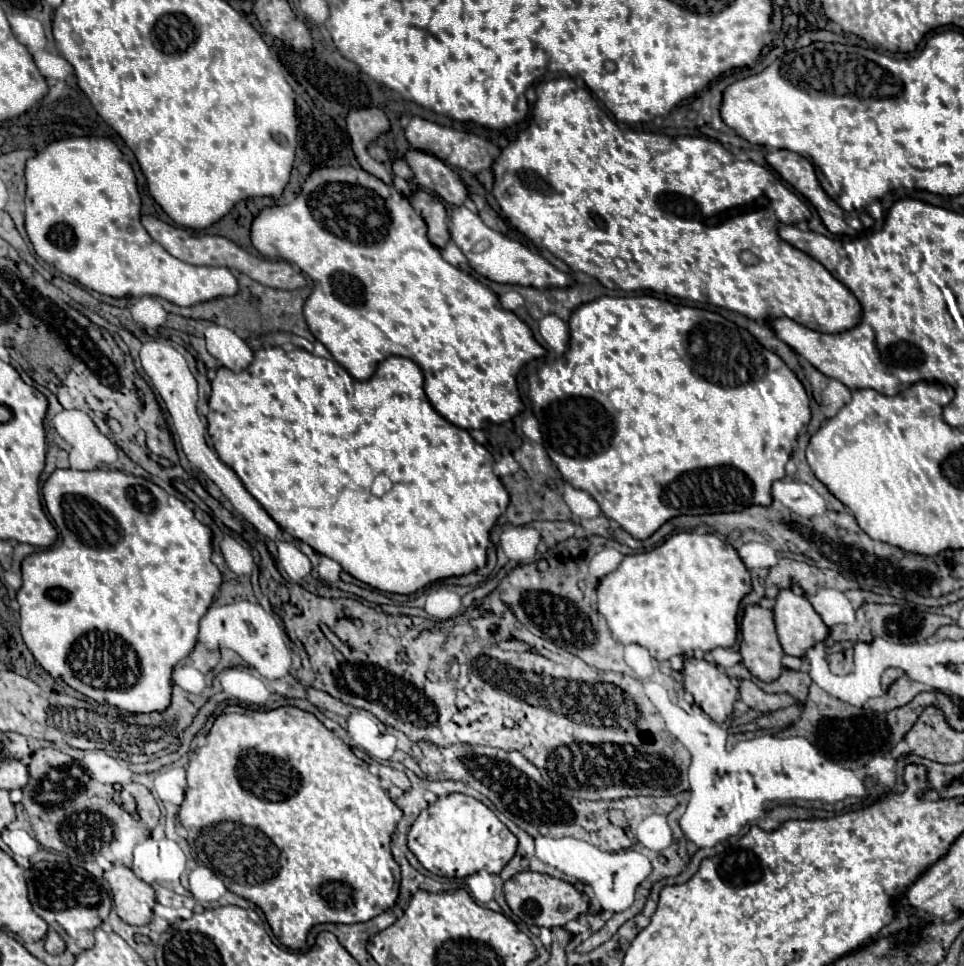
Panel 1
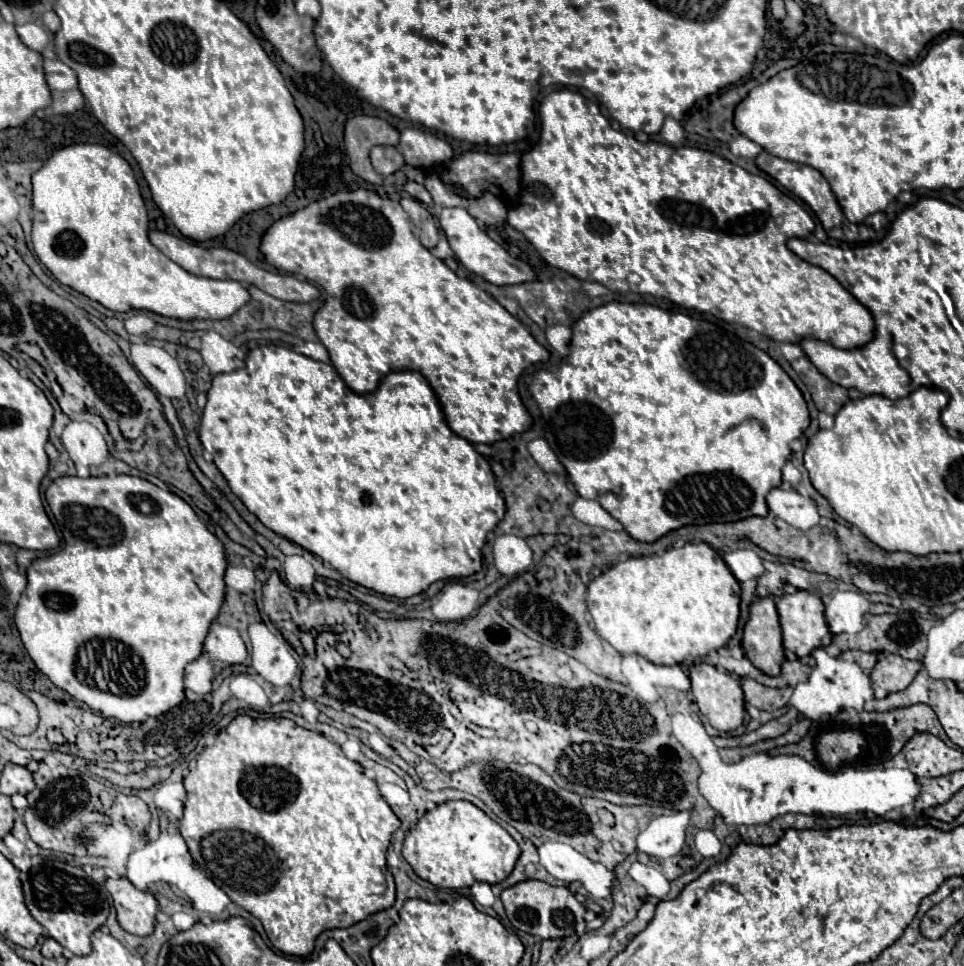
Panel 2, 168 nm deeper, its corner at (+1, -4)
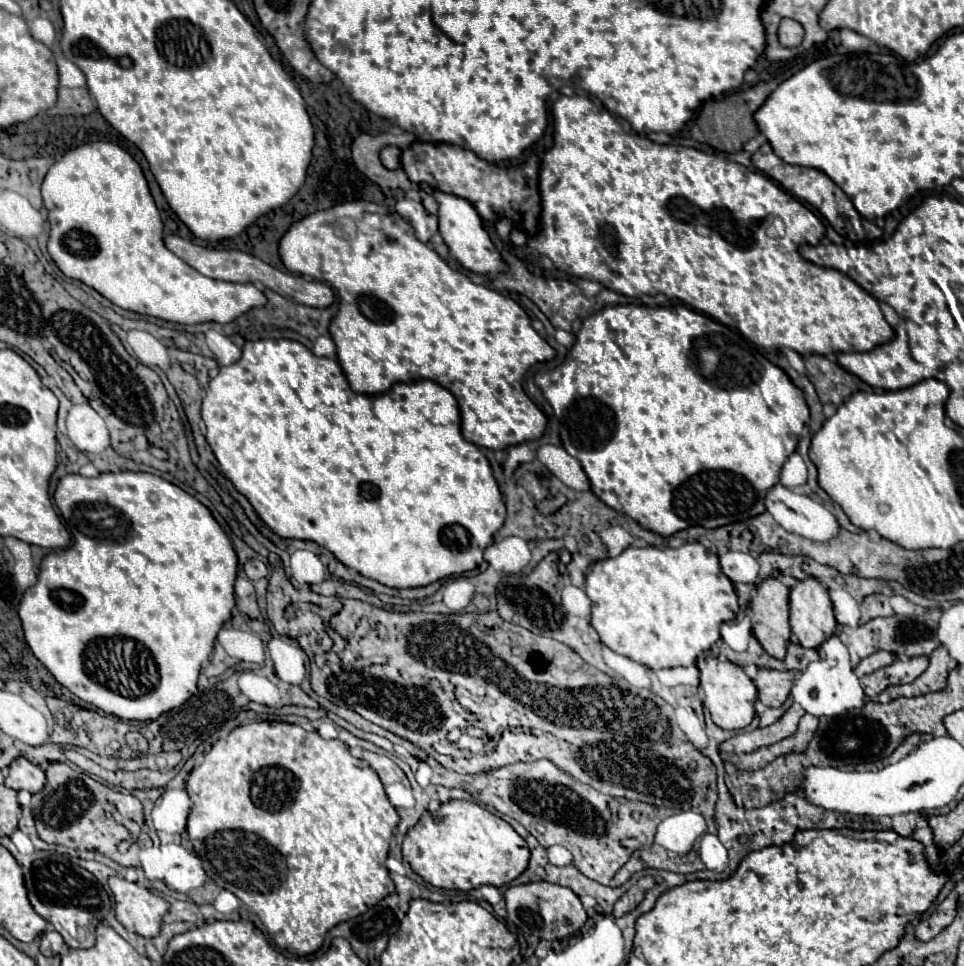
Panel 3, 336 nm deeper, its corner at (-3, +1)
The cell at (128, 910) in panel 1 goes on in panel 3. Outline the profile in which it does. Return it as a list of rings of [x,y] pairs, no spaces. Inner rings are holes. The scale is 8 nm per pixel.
[[[117,875],[109,877],[109,887],[115,899],[117,921],[131,933],[157,937],[161,931],[163,915],[169,911],[169,903],[149,889],[137,883],[129,883]]]

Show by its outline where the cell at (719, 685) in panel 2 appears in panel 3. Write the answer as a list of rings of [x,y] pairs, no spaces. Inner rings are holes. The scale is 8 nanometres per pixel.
[[[705,657],[699,669],[701,669],[701,685],[699,685],[701,701],[709,709],[713,723],[717,723],[721,729],[745,729],[755,717],[753,703],[757,699],[757,687],[745,675],[743,667],[719,657]]]

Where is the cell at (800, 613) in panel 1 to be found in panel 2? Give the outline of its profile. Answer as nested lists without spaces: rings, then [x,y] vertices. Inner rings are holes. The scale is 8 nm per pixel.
[[[797,590],[795,594],[785,594],[777,602],[777,612],[781,618],[781,630],[783,630],[783,646],[791,650],[793,654],[807,656],[815,648],[825,648],[831,644],[831,632],[827,628],[827,622],[823,618],[823,602],[817,594],[807,590]]]

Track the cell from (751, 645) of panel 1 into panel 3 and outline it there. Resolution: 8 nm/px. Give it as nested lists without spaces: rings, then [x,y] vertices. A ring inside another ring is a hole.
[[[767,577],[757,587],[757,595],[751,599],[751,611],[753,611],[753,633],[759,639],[761,647],[775,659],[785,659],[791,627],[789,627],[789,587],[777,579]]]

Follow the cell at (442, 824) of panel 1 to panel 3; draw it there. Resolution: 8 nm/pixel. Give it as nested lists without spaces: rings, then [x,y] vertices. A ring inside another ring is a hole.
[[[449,801],[435,813],[425,813],[401,845],[403,859],[423,881],[451,891],[469,891],[479,885],[503,887],[517,879],[529,863],[529,847],[501,817],[471,801]]]

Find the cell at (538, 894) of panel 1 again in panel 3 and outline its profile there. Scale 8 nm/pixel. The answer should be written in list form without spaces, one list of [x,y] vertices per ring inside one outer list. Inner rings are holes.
[[[547,881],[509,887],[505,893],[505,903],[507,903],[509,921],[513,921],[523,933],[531,933],[547,941],[557,941],[557,939],[575,935],[587,921],[587,913],[579,897],[569,887],[561,887],[561,885],[547,883]]]

